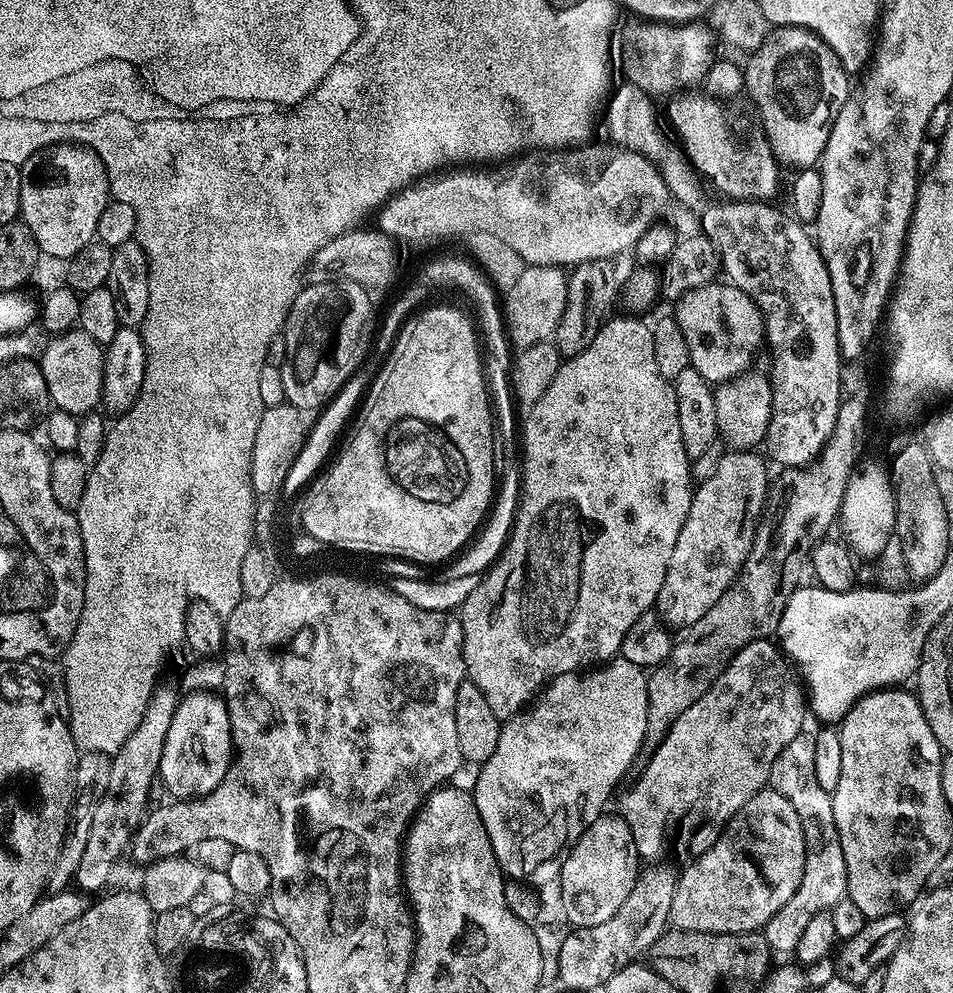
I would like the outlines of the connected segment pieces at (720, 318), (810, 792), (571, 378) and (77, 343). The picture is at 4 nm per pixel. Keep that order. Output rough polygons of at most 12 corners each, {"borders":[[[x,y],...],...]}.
{"borders":[[[727,282],[692,289],[674,315],[690,367],[715,386],[743,376],[764,316]],[[815,735],[778,754],[768,783],[802,822],[804,869],[762,929],[773,957],[795,953],[814,914],[846,896],[832,793]],[[605,319],[524,420],[458,609],[501,722],[611,661],[694,491],[651,327]],[[80,327],[38,363],[48,399],[79,418],[100,404],[104,348]]]}

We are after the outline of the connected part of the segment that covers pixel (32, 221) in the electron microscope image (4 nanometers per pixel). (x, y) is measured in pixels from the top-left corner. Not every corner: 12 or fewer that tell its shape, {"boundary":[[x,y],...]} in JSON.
{"boundary":[[39,148],[20,165],[19,219],[45,257],[95,241],[109,199],[93,148]]}

